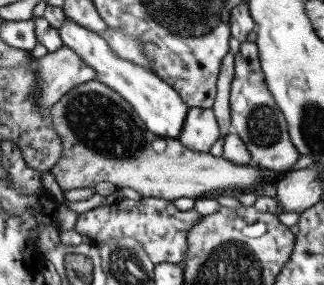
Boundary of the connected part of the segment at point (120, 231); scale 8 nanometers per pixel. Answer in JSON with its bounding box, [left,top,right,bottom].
[73,197,201,265]

